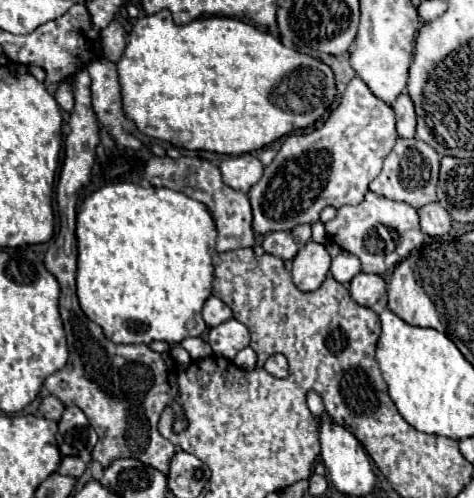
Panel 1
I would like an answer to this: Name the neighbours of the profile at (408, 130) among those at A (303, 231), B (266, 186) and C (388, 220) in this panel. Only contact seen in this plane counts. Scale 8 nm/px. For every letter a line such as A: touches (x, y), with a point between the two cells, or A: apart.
A: apart
B: touches (395, 120)
C: apart

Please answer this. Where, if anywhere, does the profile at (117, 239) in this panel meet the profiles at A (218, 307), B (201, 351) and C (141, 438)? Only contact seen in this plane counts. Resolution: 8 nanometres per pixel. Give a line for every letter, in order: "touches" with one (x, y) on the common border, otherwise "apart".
A: touches (201, 312)
B: touches (188, 337)
C: touches (78, 298)

